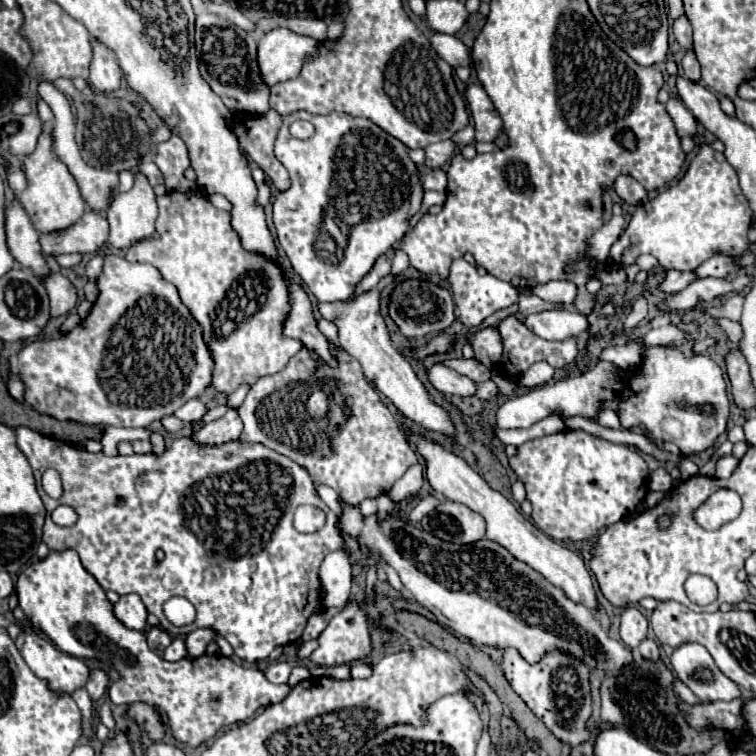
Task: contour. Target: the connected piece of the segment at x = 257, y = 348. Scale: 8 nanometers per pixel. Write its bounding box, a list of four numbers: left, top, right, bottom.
[126,192,302,396]

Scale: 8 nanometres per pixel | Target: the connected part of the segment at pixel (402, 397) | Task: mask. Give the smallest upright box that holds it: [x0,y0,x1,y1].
[318,250,454,434]

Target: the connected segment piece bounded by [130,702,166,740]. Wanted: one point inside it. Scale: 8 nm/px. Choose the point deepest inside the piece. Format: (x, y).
(143, 714)

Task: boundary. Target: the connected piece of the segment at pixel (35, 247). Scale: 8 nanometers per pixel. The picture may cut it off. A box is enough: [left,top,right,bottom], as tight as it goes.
[6,202,50,278]

